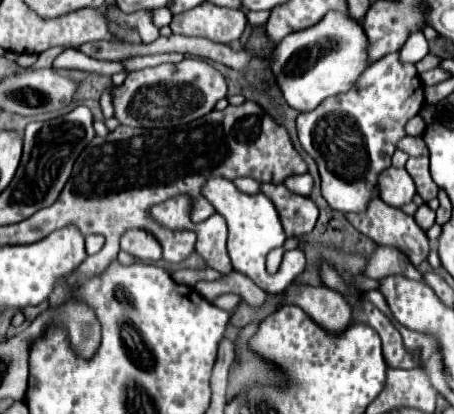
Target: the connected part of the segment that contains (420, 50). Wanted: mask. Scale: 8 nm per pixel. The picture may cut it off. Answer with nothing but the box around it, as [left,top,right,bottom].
[401,31,429,63]

